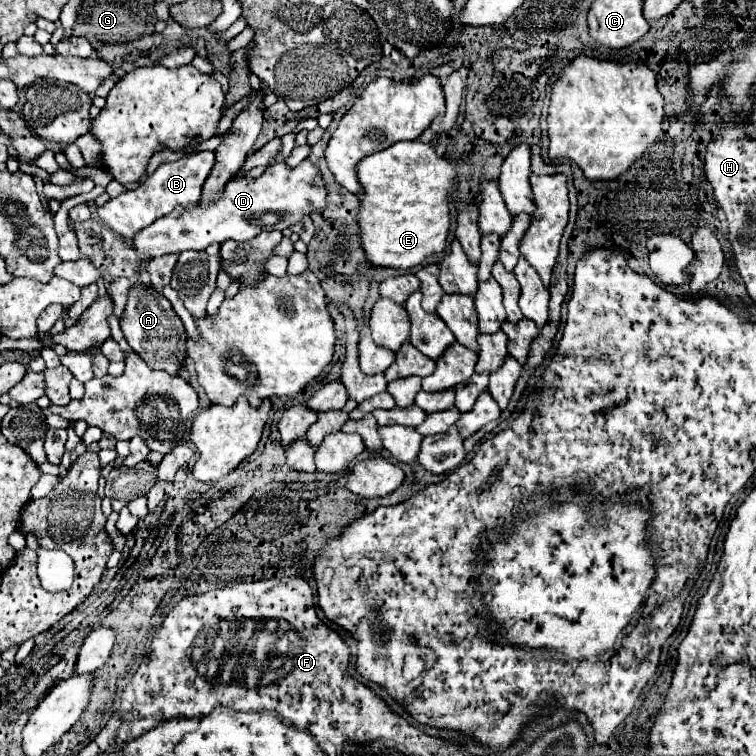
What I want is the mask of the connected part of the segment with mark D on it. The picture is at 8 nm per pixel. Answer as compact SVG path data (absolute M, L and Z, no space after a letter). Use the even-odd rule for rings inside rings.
M306 159L296 169L288 169L284 163L270 165L258 179L234 179L228 181L218 199L206 207L194 203L188 207L176 207L168 217L160 217L132 237L132 247L140 259L154 259L168 253L204 251L210 243L224 243L228 239L248 241L264 229L286 229L298 223L304 215L314 213L326 205L326 187L318 169Z

